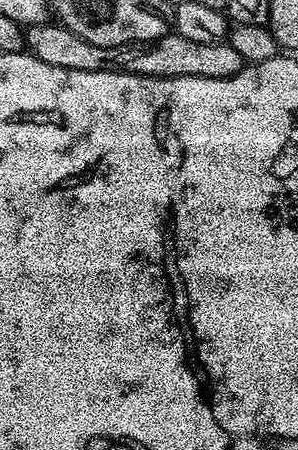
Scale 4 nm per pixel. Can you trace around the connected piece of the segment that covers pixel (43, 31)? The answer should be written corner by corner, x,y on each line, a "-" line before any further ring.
59,21
31,24
26,31
26,51
27,54
35,55
38,61
46,61
46,65
54,65
58,69
82,69
86,73
125,71
131,75
149,75
159,79
170,77
225,79
238,73
246,65
238,49
234,49
228,41
201,45
198,41
189,41
186,37
169,33
147,46
127,43
121,47
103,47
90,45
90,41
78,37

